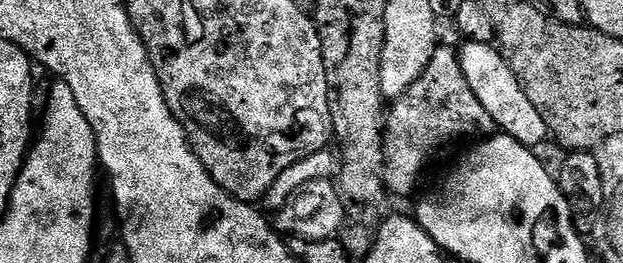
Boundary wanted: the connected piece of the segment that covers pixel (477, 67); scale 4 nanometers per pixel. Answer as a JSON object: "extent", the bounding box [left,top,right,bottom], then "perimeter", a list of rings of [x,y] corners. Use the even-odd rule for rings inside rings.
{"extent":[459,42,550,149],"perimeter":[[[465,42],[462,45],[459,48],[459,59],[463,74],[467,78],[467,86],[475,90],[475,98],[479,98],[483,110],[491,114],[494,125],[504,135],[515,138],[523,146],[540,149],[540,144],[550,139],[547,122],[539,118],[539,110],[535,110],[535,106],[531,106],[531,101],[527,99],[527,94],[523,94],[523,86],[519,86],[511,66],[507,66],[500,51],[493,44]]]}

